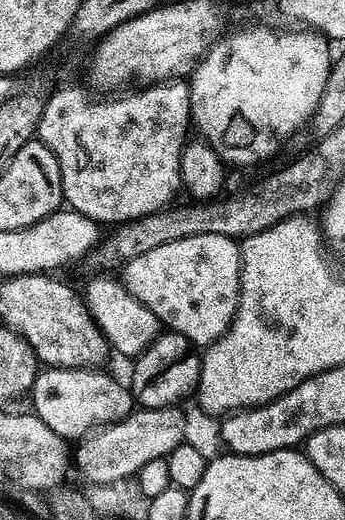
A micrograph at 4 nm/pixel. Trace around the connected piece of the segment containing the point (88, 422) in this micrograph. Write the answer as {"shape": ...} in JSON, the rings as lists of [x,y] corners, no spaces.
{"shape":[[[54,366],[38,373],[33,382],[31,399],[32,413],[38,414],[59,437],[66,440],[81,440],[97,426],[107,426],[127,417],[135,409],[132,389],[121,382],[116,382],[109,374],[100,374],[97,368],[74,368]]]}

